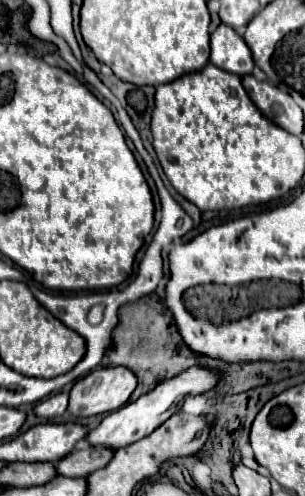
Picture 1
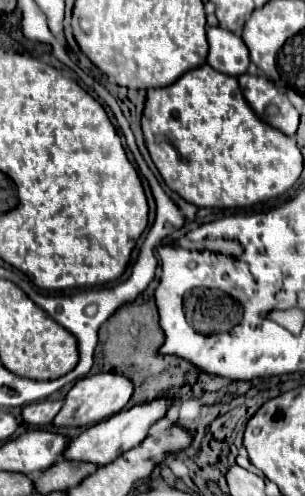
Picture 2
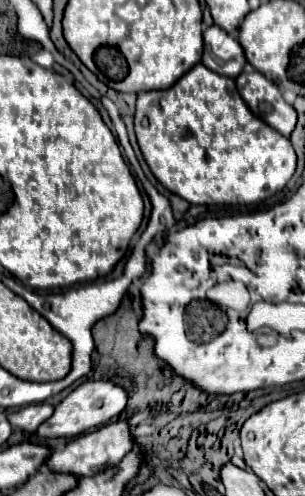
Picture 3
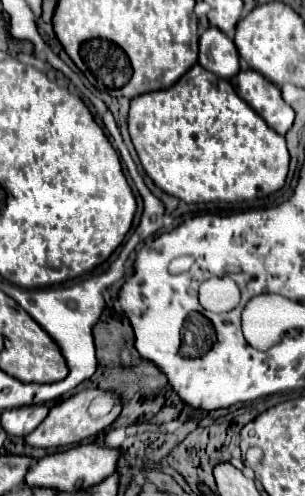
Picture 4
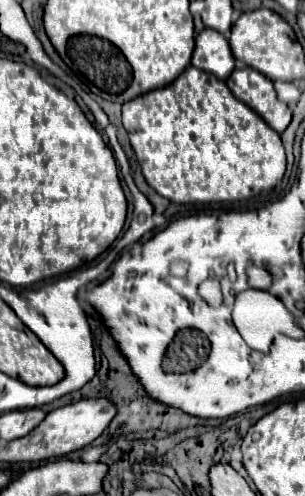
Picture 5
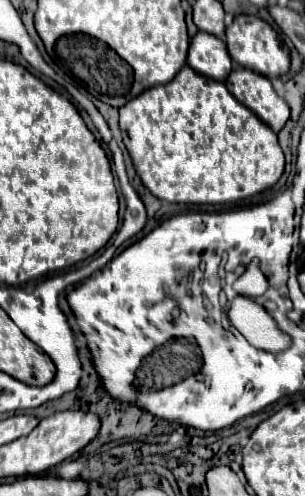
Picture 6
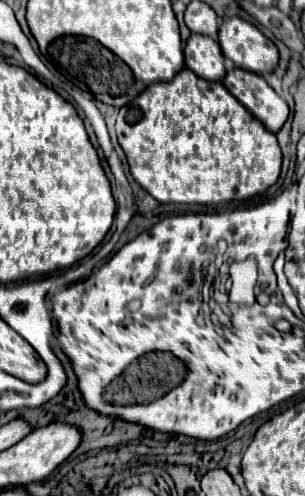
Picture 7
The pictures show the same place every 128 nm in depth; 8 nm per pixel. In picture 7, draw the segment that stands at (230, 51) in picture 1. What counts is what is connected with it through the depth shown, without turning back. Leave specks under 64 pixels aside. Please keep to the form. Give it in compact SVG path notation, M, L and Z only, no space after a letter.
M192 34L184 46L186 66L200 78L210 82L220 82L226 74L224 56L216 40L200 34Z

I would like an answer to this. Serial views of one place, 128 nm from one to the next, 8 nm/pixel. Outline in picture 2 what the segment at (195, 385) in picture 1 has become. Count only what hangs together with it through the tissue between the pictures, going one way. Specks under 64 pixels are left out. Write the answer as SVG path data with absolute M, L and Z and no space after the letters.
M158 398L158 400L146 402L146 404L140 404L140 406L134 406L130 410L122 410L122 412L110 416L108 420L98 422L98 424L86 428L78 438L74 438L72 442L68 442L68 446L64 450L64 458L72 460L72 462L92 462L96 466L110 464L120 454L124 454L126 450L138 446L146 438L150 426L166 414L168 406L170 406L168 398Z

